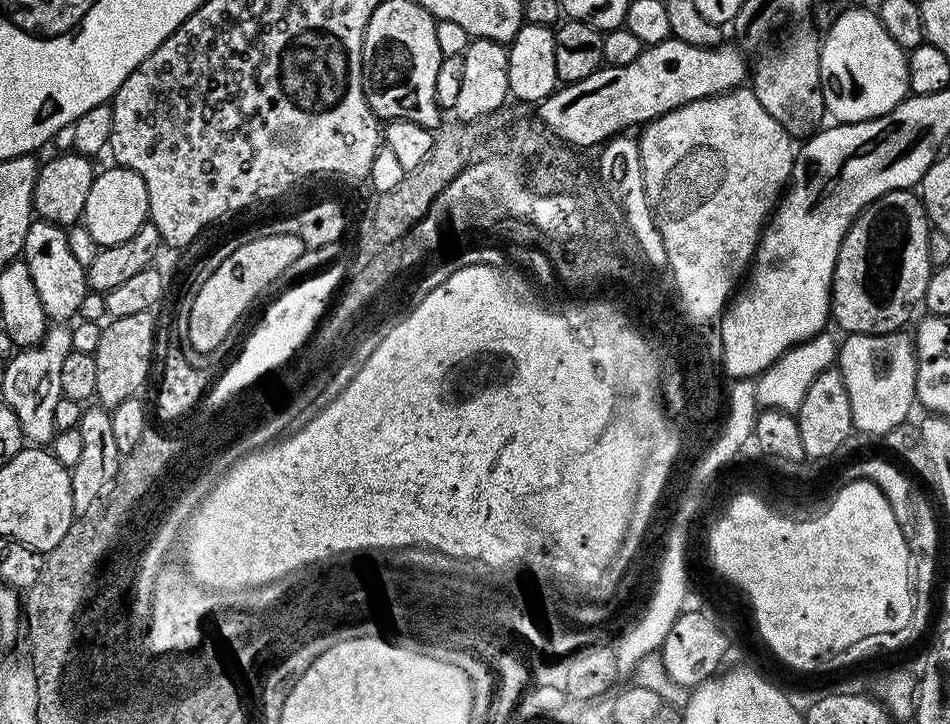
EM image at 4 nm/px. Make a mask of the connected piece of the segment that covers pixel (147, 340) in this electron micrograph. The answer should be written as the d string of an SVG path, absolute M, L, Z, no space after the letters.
M152 312L126 314L109 319L101 327L98 350L94 354L98 366L95 399L104 408L111 410L118 407L137 395L141 391L139 388L147 382L148 371L152 368L152 343L156 340L156 324L152 318Z

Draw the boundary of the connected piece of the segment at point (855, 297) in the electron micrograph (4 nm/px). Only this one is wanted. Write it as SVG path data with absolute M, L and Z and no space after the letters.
M912 190L887 192L873 204L866 205L849 228L842 246L838 250L838 262L834 266L832 279L831 319L841 328L841 333L886 334L901 331L912 316L912 307L924 299L933 266L928 253L930 221L924 212L924 203Z

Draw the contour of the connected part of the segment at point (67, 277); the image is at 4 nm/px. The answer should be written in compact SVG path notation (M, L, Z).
M33 219L30 230L26 230L22 259L30 270L30 276L34 278L38 298L42 298L42 306L46 310L49 321L71 321L79 313L83 299L86 298L90 289L86 268L78 262L77 258L74 258L74 253L70 250L67 231L61 225L49 220Z

